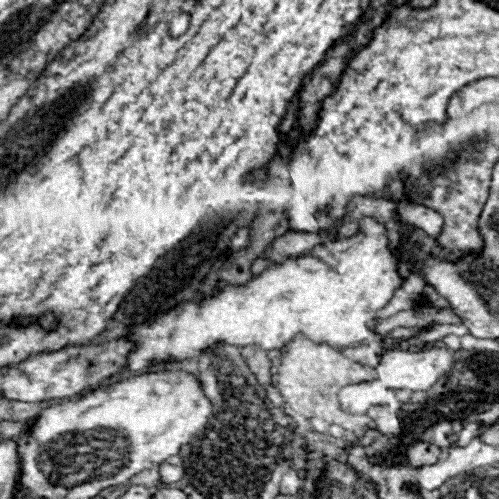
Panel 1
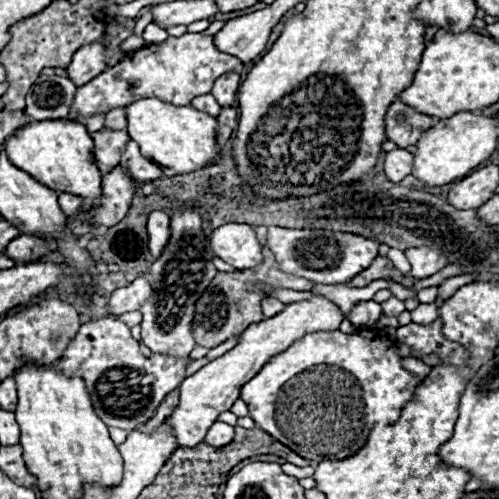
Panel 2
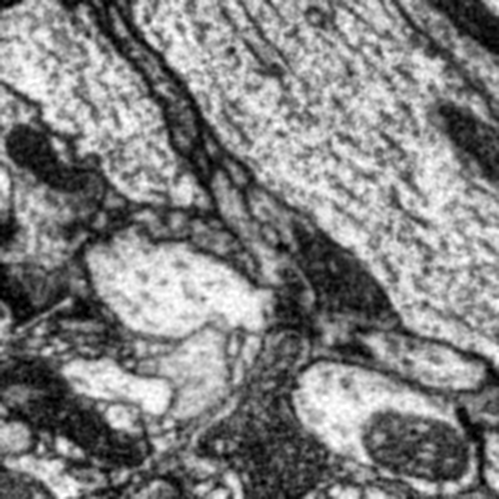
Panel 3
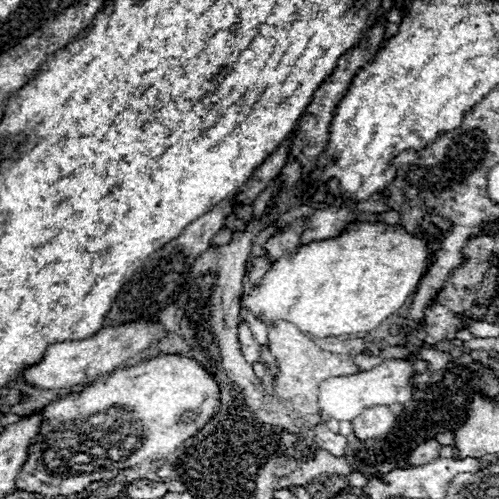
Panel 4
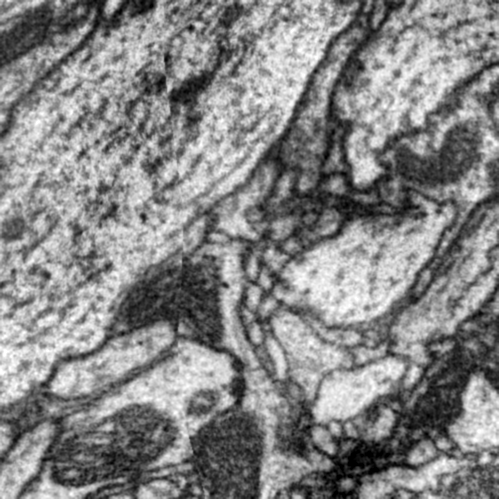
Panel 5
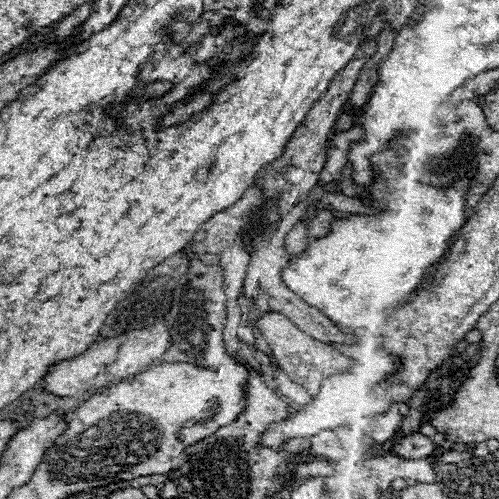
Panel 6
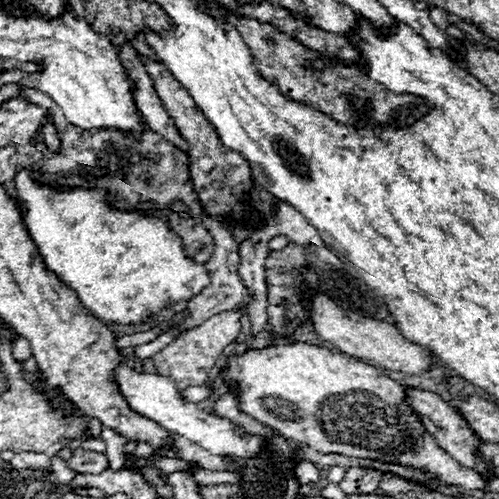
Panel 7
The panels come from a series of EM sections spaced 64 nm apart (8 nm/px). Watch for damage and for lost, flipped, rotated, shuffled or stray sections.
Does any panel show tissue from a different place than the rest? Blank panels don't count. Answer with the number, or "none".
2

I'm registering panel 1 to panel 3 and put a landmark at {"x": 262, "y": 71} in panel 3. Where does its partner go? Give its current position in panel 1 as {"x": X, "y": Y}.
{"x": 233, "y": 79}

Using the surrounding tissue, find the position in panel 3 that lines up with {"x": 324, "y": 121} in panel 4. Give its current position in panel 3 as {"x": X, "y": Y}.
{"x": 174, "y": 121}

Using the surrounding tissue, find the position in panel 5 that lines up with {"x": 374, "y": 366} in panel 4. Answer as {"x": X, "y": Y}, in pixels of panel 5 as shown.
{"x": 376, "y": 358}

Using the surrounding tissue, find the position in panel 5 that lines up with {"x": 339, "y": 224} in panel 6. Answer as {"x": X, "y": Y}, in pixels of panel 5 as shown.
{"x": 342, "y": 223}

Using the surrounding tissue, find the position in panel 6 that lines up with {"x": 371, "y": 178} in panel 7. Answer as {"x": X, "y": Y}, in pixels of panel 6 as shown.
{"x": 128, "y": 190}

